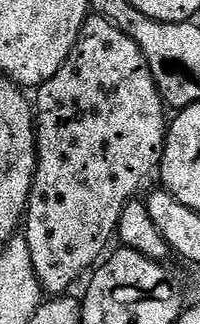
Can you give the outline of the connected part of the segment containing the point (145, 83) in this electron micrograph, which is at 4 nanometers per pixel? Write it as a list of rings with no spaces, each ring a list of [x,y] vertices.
[[[95,16],[82,24],[82,32],[62,68],[43,82],[35,94],[36,175],[22,237],[30,244],[30,260],[34,260],[41,291],[48,296],[64,296],[79,280],[80,270],[91,271],[105,257],[122,208],[137,197],[136,189],[159,167],[164,155],[166,103],[160,97],[142,48],[122,28],[114,28],[110,20]]]

